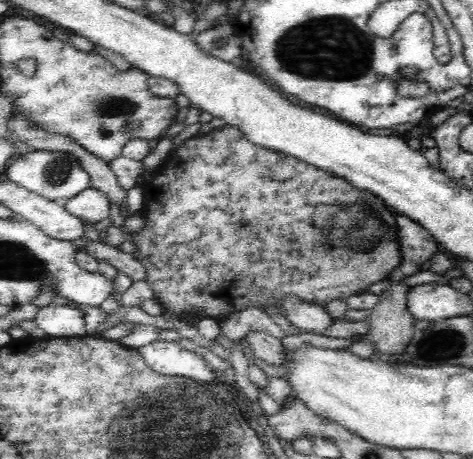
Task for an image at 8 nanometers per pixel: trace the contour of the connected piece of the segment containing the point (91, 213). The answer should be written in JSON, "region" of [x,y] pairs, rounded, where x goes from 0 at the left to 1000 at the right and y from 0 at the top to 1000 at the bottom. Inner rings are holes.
{"region":[[[192,405],[152,434],[135,440],[137,453],[165,473],[180,473],[192,486],[218,488],[233,468],[233,431],[226,420]]]}

